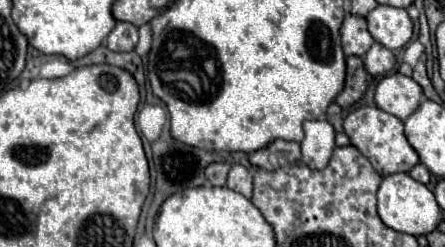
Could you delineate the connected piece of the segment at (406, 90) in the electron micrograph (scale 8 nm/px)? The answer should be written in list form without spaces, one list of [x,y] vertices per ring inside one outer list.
[[[401,73],[383,77],[375,89],[375,105],[401,121],[405,121],[419,107],[421,97],[421,87],[411,77]]]

